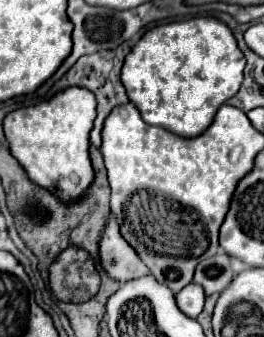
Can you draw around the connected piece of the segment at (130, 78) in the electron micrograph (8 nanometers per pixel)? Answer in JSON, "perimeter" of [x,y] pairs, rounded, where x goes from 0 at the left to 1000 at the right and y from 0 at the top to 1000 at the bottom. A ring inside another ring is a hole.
{"perimeter":[[[723,53],[572,83],[481,160],[458,243],[557,368],[739,409],[799,374],[830,315],[905,273],[920,202],[928,166],[837,59]]]}

